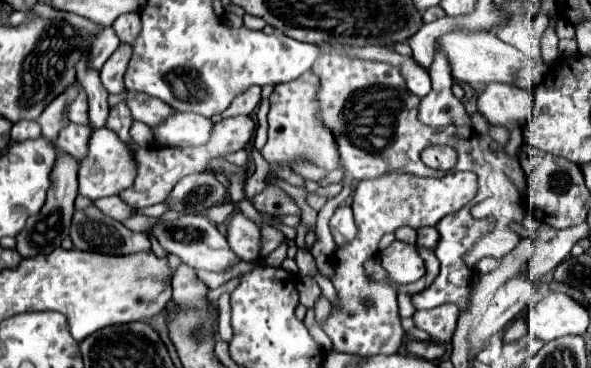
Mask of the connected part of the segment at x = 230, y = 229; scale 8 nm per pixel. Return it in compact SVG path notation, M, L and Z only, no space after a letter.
M234 214L226 224L228 244L234 244L234 252L240 260L256 260L260 252L260 228L244 214Z

